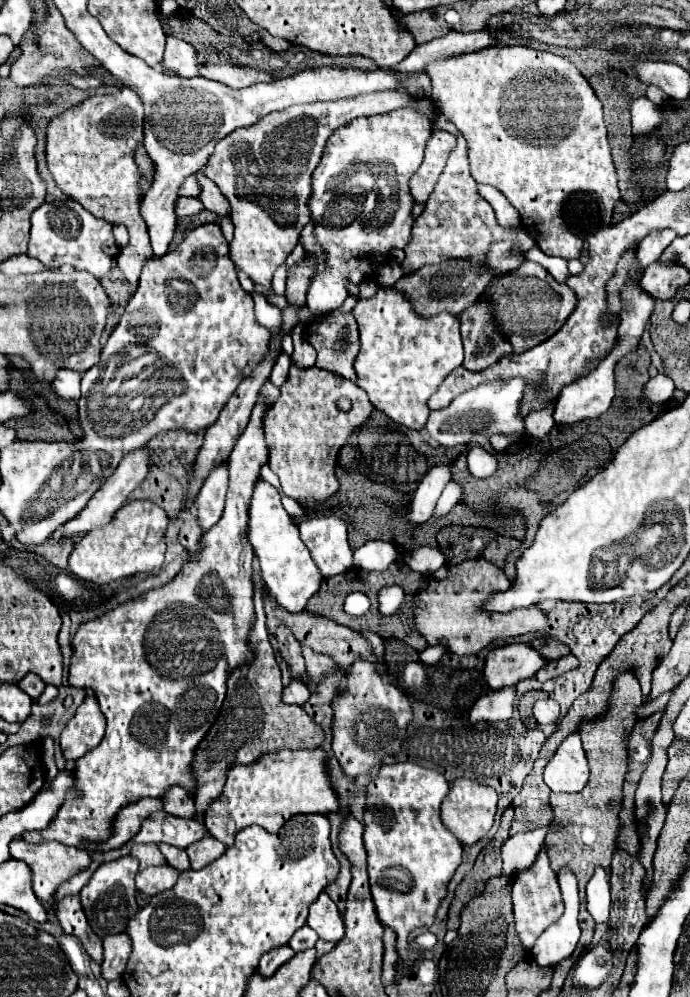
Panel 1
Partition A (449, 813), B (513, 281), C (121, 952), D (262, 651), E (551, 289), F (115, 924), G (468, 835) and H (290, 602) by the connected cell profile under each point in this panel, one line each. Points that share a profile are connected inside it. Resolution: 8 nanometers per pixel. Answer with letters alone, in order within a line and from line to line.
A G
B E
C
D
F
H

